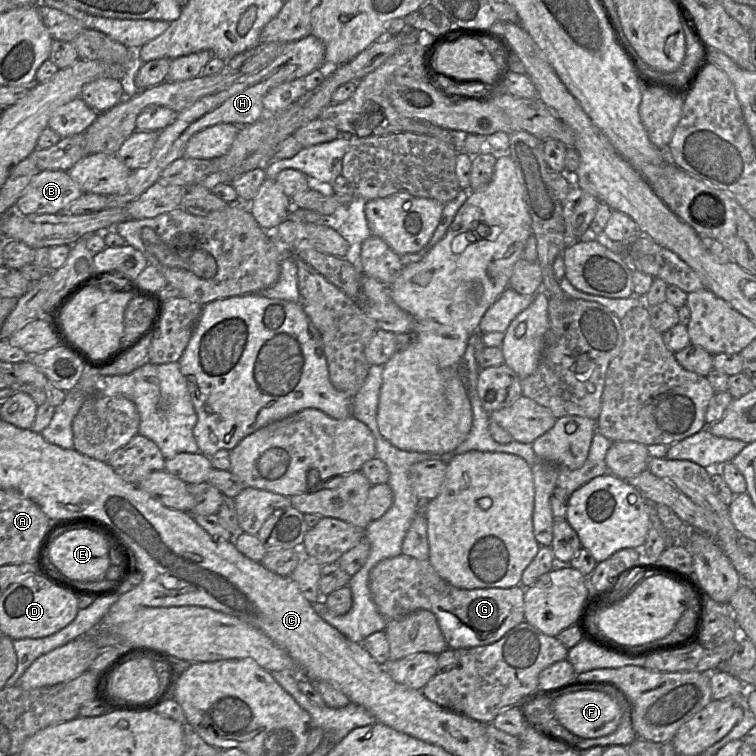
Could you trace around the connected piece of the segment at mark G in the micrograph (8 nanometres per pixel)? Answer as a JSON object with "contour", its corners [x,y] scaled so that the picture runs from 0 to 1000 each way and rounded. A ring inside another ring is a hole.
{"contour":[[[534,733],[500,743],[488,758],[488,778],[500,808],[513,821],[556,806],[570,808],[577,815],[593,856],[598,860],[651,852],[694,821],[694,778],[692,775],[685,774],[676,778],[604,778],[583,765],[567,741],[553,741]]]}

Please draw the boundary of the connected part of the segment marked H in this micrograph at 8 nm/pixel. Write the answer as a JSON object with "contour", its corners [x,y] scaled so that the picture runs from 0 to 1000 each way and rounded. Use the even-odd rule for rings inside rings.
{"contour":[[[409,45],[389,56],[378,57],[368,74],[344,93],[316,102],[298,118],[270,127],[235,148],[229,160],[210,173],[198,213],[173,228],[168,254],[143,259],[146,261],[143,275],[167,272],[208,242],[218,222],[243,208],[247,188],[258,176],[288,163],[304,163],[319,168],[344,159],[351,152],[348,130],[358,116],[393,103],[401,104],[429,85],[429,75],[427,56]]]}

